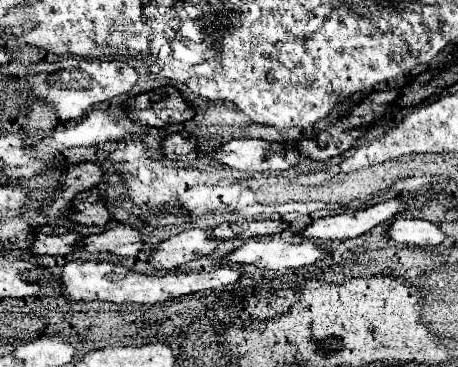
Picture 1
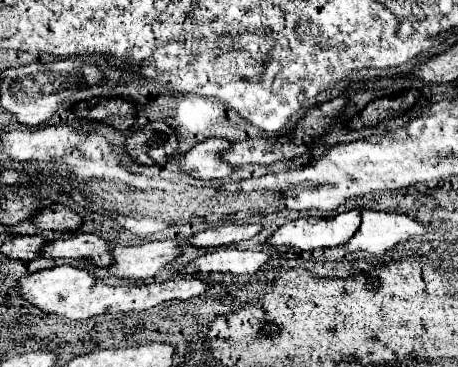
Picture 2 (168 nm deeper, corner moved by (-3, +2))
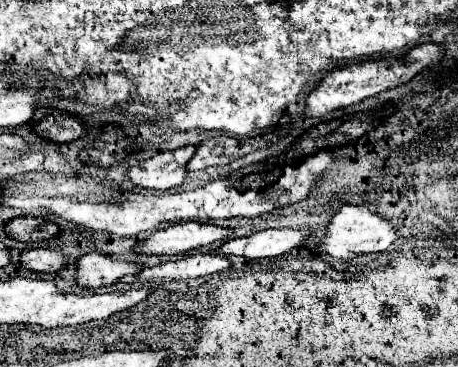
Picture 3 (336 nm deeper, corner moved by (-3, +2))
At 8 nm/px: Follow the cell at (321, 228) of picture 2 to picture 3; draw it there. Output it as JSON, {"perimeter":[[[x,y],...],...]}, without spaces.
{"perimeter":[[[267,229],[257,231],[247,237],[229,239],[225,241],[215,253],[217,255],[239,255],[247,259],[269,259],[283,255],[295,247],[301,247],[303,241],[309,237],[307,231],[295,229]]]}

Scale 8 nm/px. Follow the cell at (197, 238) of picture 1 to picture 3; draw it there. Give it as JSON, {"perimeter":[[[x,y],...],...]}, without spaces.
{"perimeter":[[[89,253],[83,255],[77,263],[77,277],[75,283],[79,287],[109,287],[117,283],[125,275],[139,273],[139,265],[135,263],[123,263],[123,261],[111,261],[109,255]]]}

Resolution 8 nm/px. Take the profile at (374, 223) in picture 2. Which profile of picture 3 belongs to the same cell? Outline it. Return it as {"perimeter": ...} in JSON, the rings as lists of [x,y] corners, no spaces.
{"perimeter":[[[343,205],[323,227],[323,237],[317,243],[321,251],[327,251],[327,255],[335,259],[351,259],[355,255],[363,253],[381,253],[385,251],[395,239],[397,239],[397,229],[383,217],[367,211],[365,207],[359,205]]]}

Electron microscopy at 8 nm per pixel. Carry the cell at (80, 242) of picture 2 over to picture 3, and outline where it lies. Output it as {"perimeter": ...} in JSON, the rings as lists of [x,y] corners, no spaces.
{"perimeter":[[[29,249],[19,255],[19,263],[33,273],[57,273],[67,265],[67,259],[51,249]]]}

